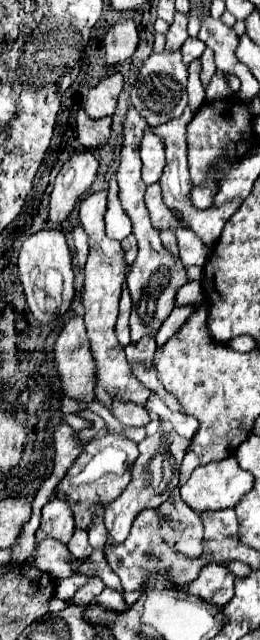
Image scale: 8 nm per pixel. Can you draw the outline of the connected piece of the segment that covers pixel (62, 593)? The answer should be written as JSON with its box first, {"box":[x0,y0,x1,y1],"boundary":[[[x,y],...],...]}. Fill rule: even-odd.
{"box":[54,574,89,600],"boundary":[[[75,574],[69,578],[57,581],[54,596],[61,600],[72,599],[76,591],[83,587],[89,578],[87,575]]]}

